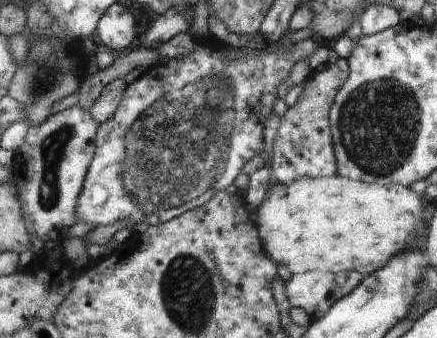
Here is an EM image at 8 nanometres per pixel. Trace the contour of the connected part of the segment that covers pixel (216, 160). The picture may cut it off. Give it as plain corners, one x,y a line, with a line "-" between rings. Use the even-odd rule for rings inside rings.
197,40
197,49
189,55
163,60
159,67
167,67
166,80
139,71
123,91
113,119
99,126
96,154
83,192
77,201
77,219
85,225
99,227
128,219
131,223
149,226
165,224
183,213
208,203
217,191
235,181
239,169
263,150
263,129
271,117
277,87
285,81
295,65
289,49
295,43
273,53
239,58
227,46
226,52
211,49

